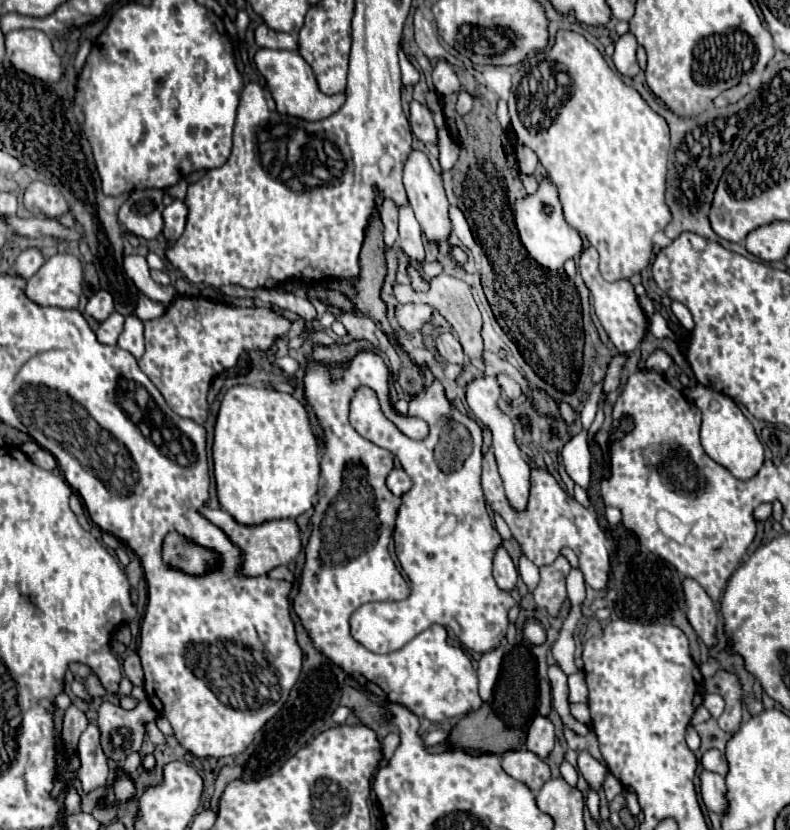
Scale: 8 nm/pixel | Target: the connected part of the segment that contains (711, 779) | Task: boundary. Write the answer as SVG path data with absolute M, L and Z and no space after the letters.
M701 772L701 798L709 812L725 814L729 810L729 800L725 798L725 778L713 772Z

